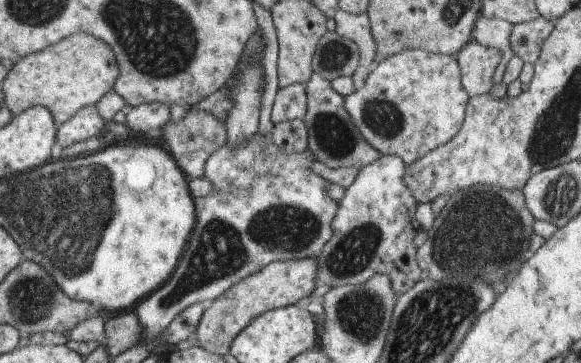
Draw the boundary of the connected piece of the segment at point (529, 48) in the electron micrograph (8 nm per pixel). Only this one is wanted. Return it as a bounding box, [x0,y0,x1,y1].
[510,18,554,64]

